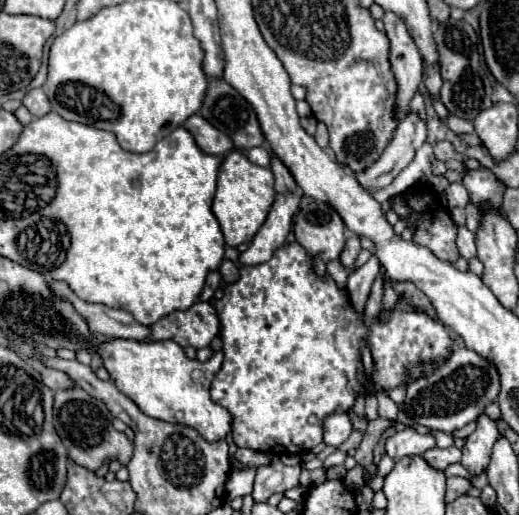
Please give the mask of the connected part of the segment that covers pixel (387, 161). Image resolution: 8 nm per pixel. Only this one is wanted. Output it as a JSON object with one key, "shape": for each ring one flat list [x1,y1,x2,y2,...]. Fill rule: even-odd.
{"shape":[[409,110,405,118,401,118,393,140,381,158,361,174,357,174,357,182,365,186,365,190,375,192,393,182,393,178,413,160,415,150,427,140,427,124,419,118,417,112]]}

